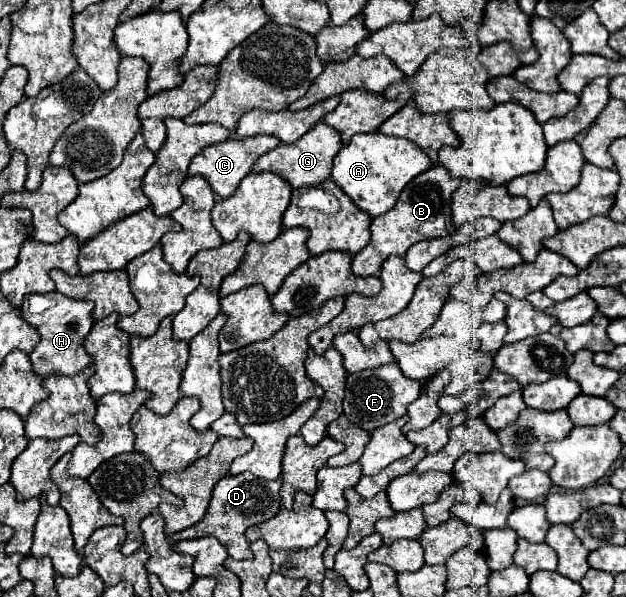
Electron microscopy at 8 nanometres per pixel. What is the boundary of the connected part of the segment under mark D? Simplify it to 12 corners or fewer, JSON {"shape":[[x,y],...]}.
{"shape":[[225,476],[207,514],[171,542],[215,536],[251,560],[245,530],[281,510],[281,480]]}

